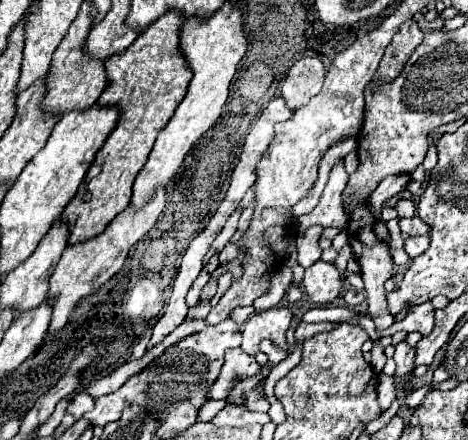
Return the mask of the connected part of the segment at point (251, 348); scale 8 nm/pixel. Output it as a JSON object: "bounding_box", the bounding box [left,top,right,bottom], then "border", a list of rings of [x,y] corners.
{"bounding_box":[241,307,293,355],"border":[[[273,307],[273,309],[267,309],[263,313],[255,313],[241,327],[241,335],[243,335],[241,349],[247,355],[257,355],[259,353],[259,343],[263,339],[273,341],[281,349],[287,349],[285,333],[289,329],[291,317],[293,317],[291,311],[285,309],[285,307]]]}

